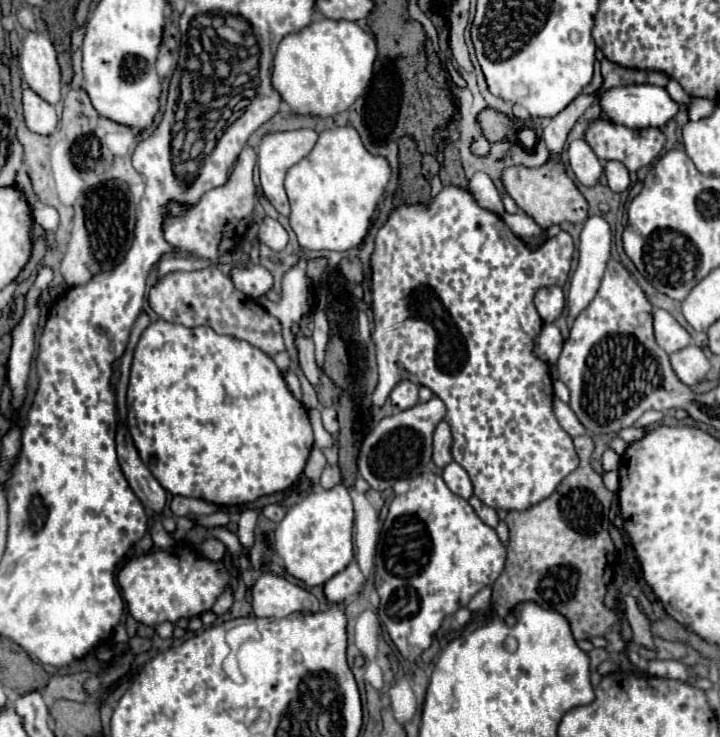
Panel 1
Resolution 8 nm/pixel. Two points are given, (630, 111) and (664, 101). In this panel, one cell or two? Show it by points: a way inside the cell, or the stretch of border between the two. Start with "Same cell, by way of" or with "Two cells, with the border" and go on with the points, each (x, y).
Same cell, by way of (648, 101)

